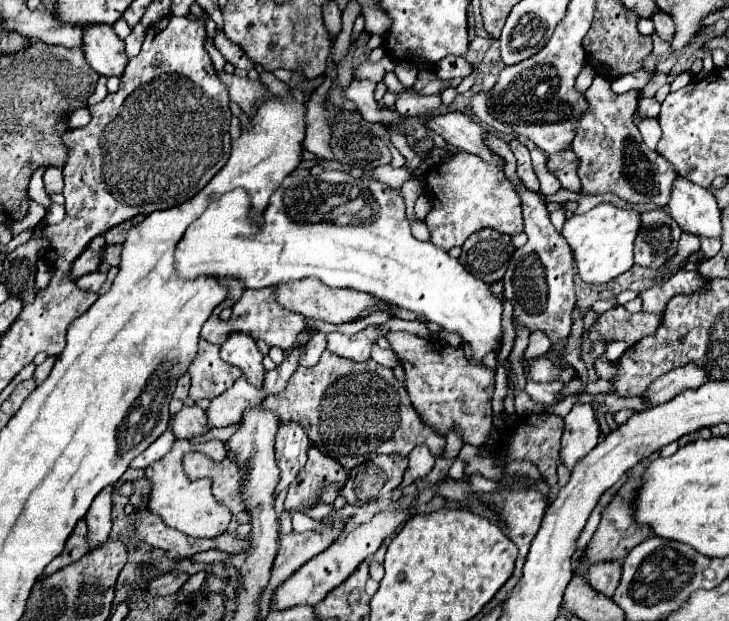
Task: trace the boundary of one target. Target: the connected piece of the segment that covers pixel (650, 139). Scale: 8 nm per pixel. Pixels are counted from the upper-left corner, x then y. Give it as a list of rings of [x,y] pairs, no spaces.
[[[635,110],[633,122],[635,122],[637,130],[641,132],[643,142],[645,142],[651,150],[655,150],[655,146],[657,146],[657,142],[659,142],[659,138],[661,138],[661,128],[659,128],[657,118],[643,118],[643,116],[639,114],[639,110]]]

